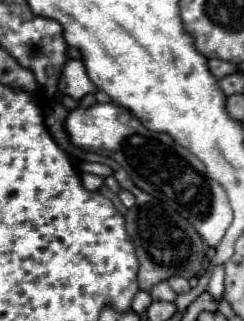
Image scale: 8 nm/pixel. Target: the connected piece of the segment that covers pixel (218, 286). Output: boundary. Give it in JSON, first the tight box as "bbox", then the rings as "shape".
{"bbox":[206,266,224,300],"shape":[[[218,266],[218,268],[214,270],[214,274],[212,274],[210,284],[208,284],[206,290],[208,290],[216,300],[220,300],[220,296],[224,294],[224,268],[222,268],[222,266]]]}

